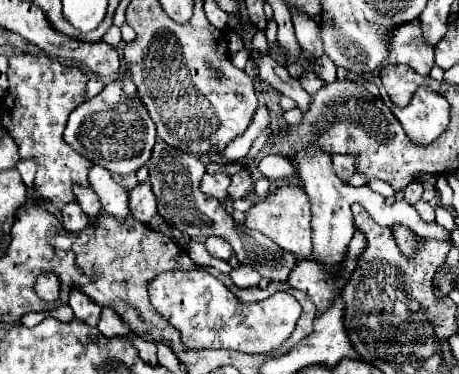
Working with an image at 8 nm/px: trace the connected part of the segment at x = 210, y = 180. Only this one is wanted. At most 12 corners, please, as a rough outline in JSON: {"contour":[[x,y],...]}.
{"contour":[[205,174],[201,190],[223,202],[231,178],[225,174]]}

